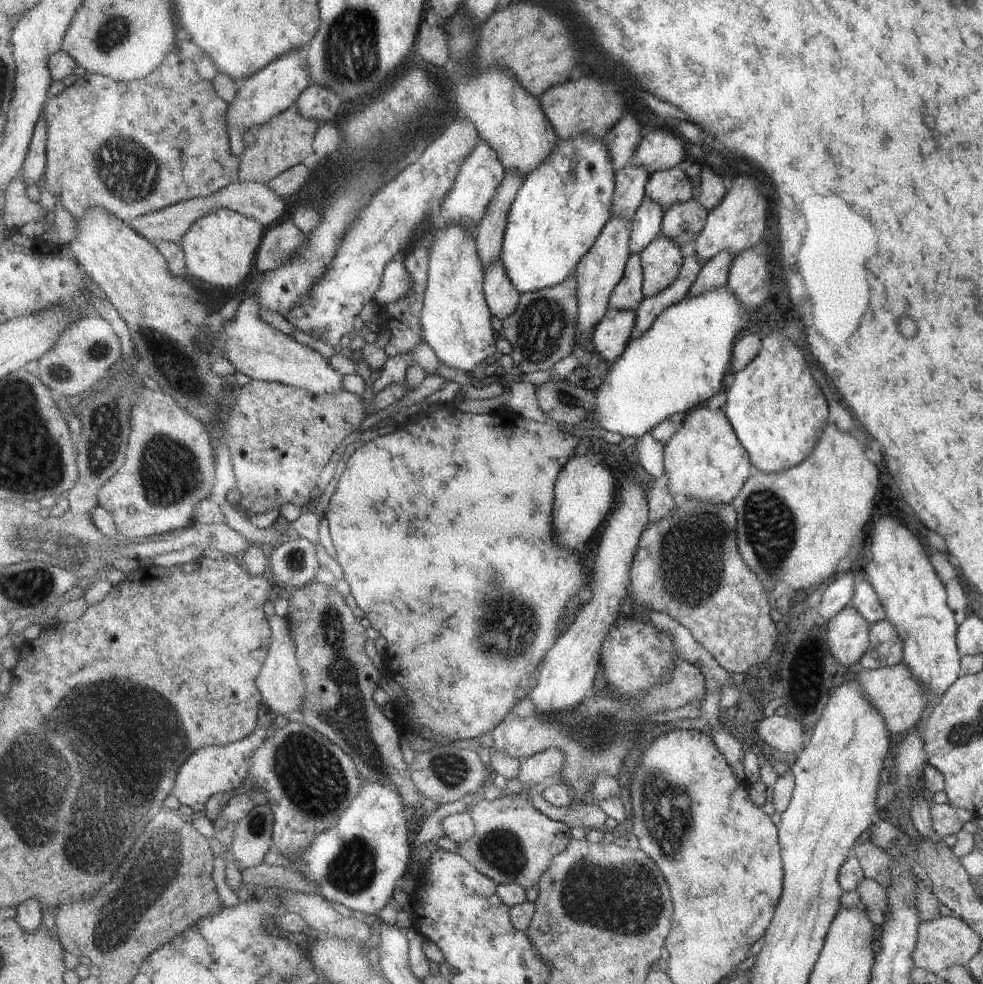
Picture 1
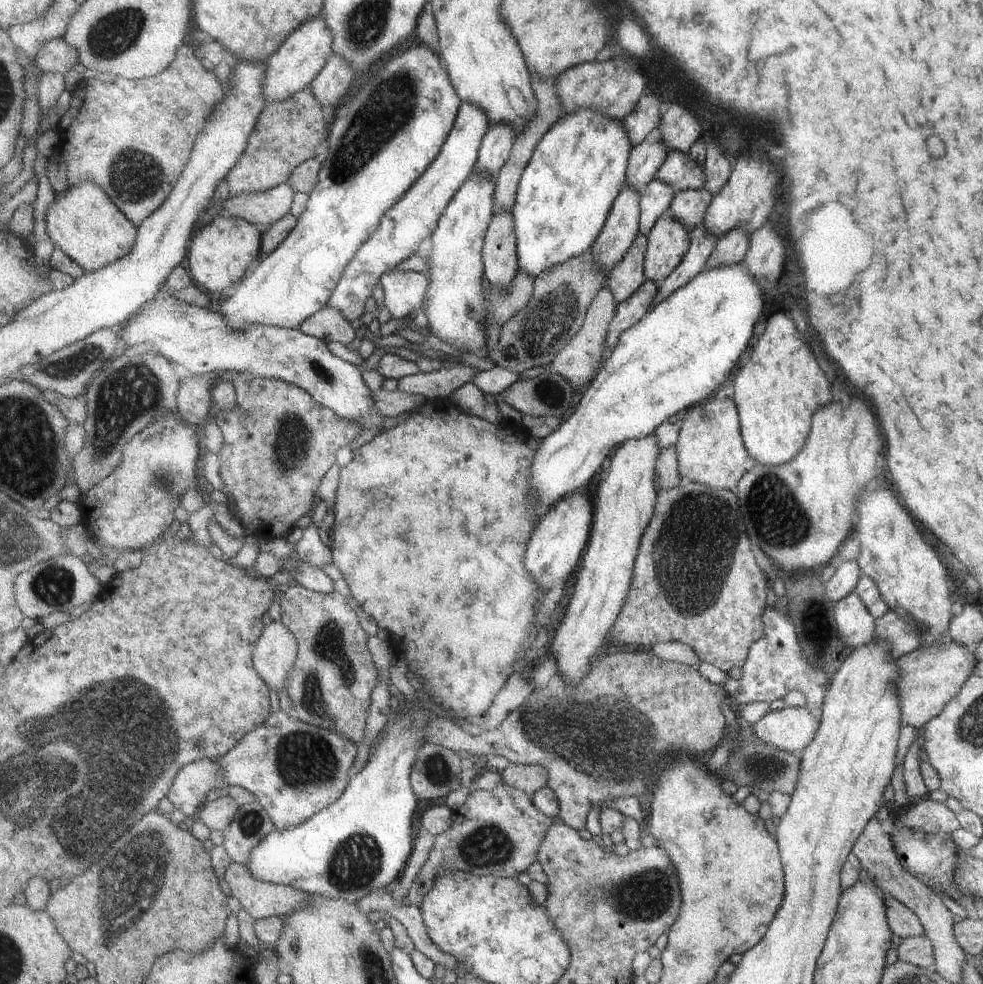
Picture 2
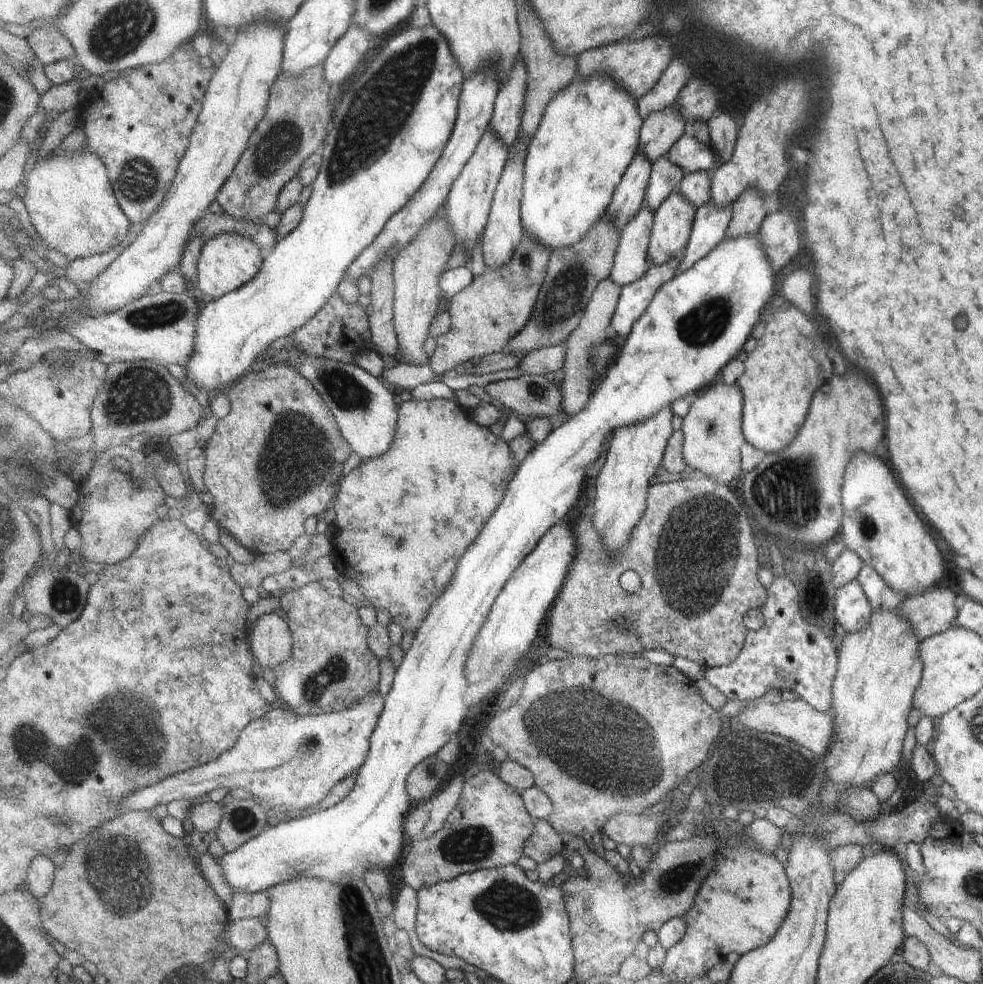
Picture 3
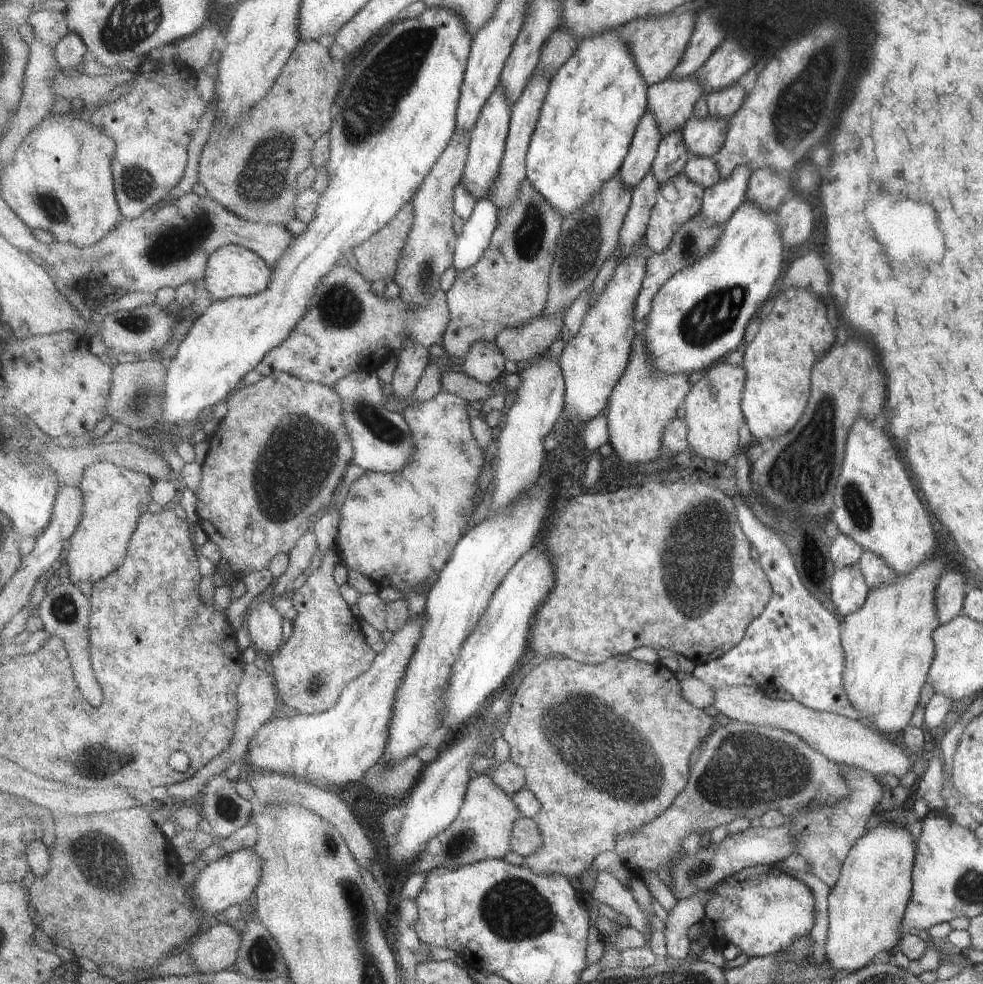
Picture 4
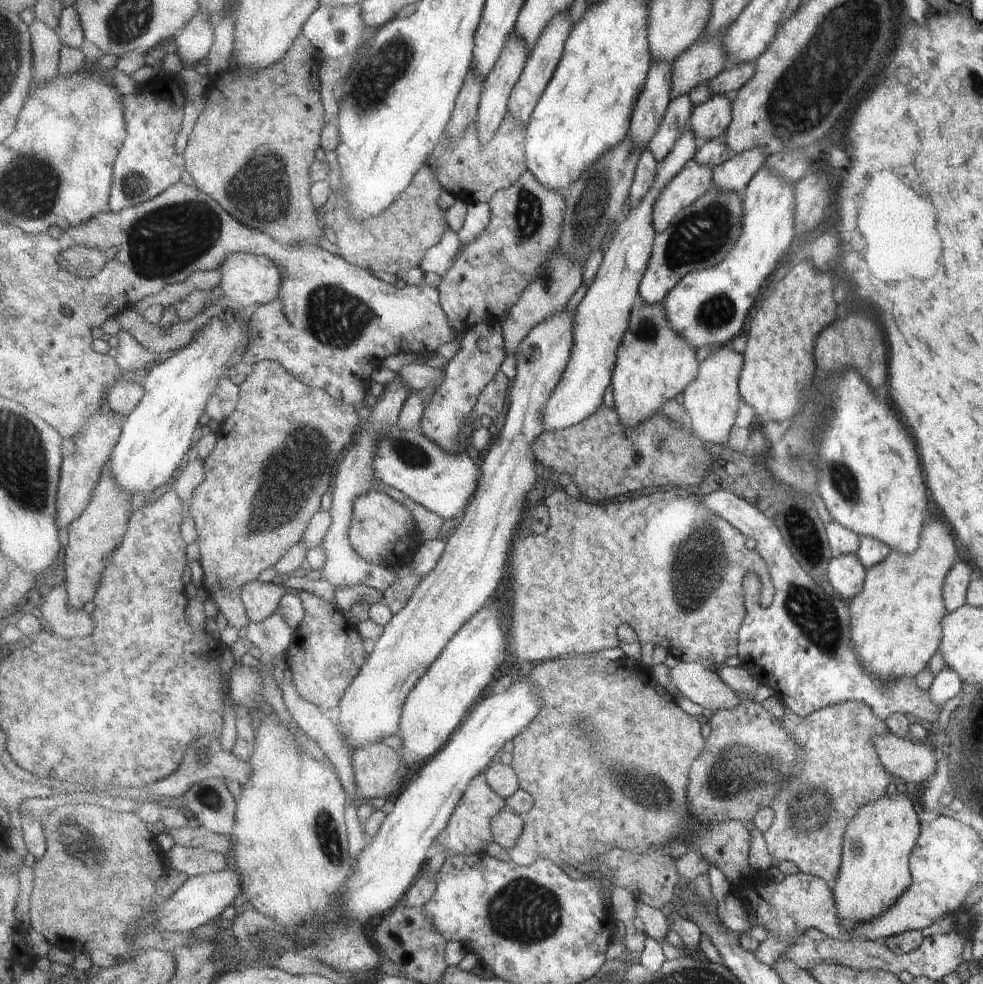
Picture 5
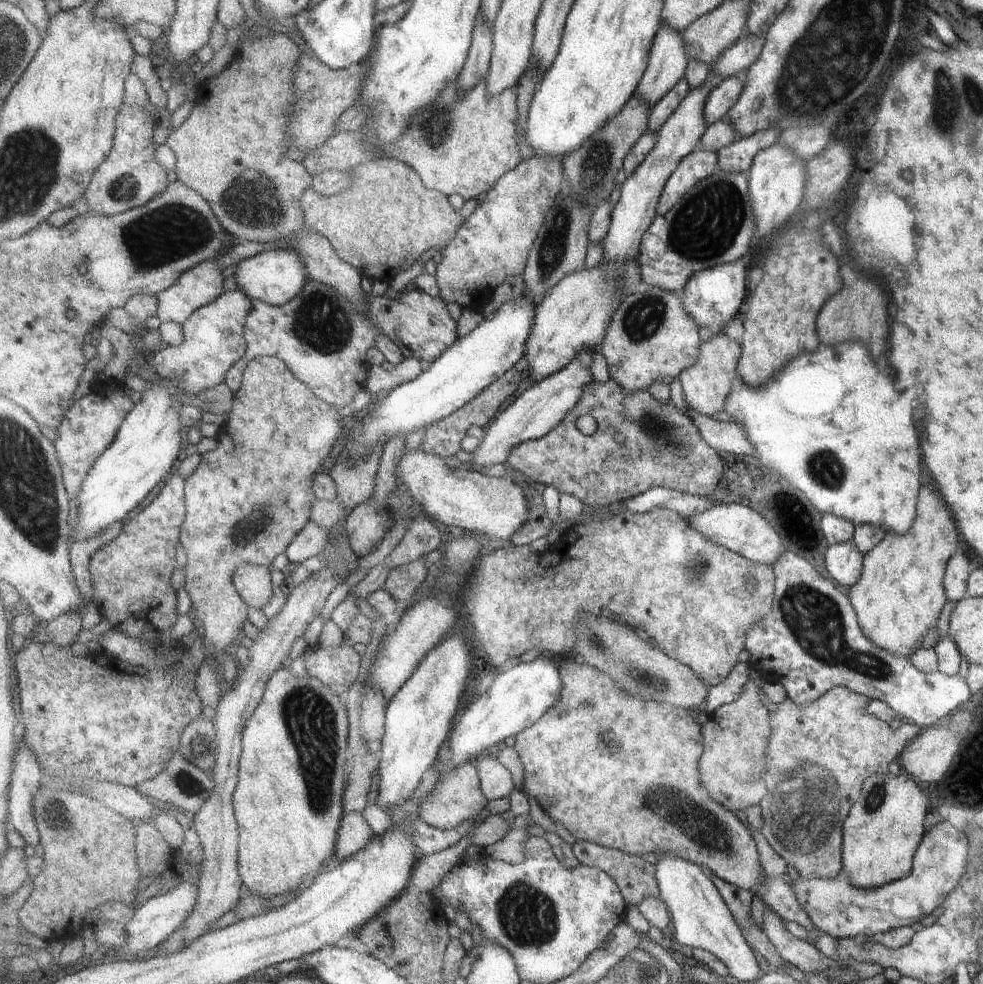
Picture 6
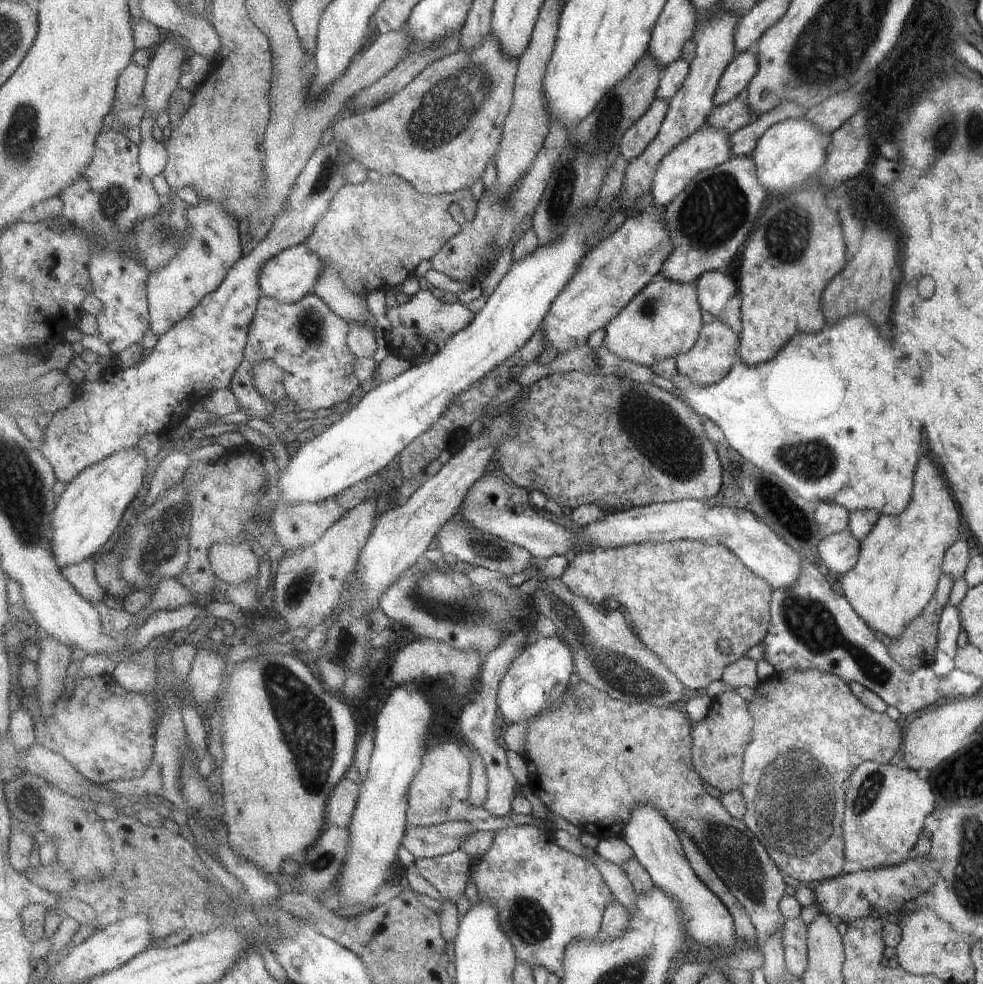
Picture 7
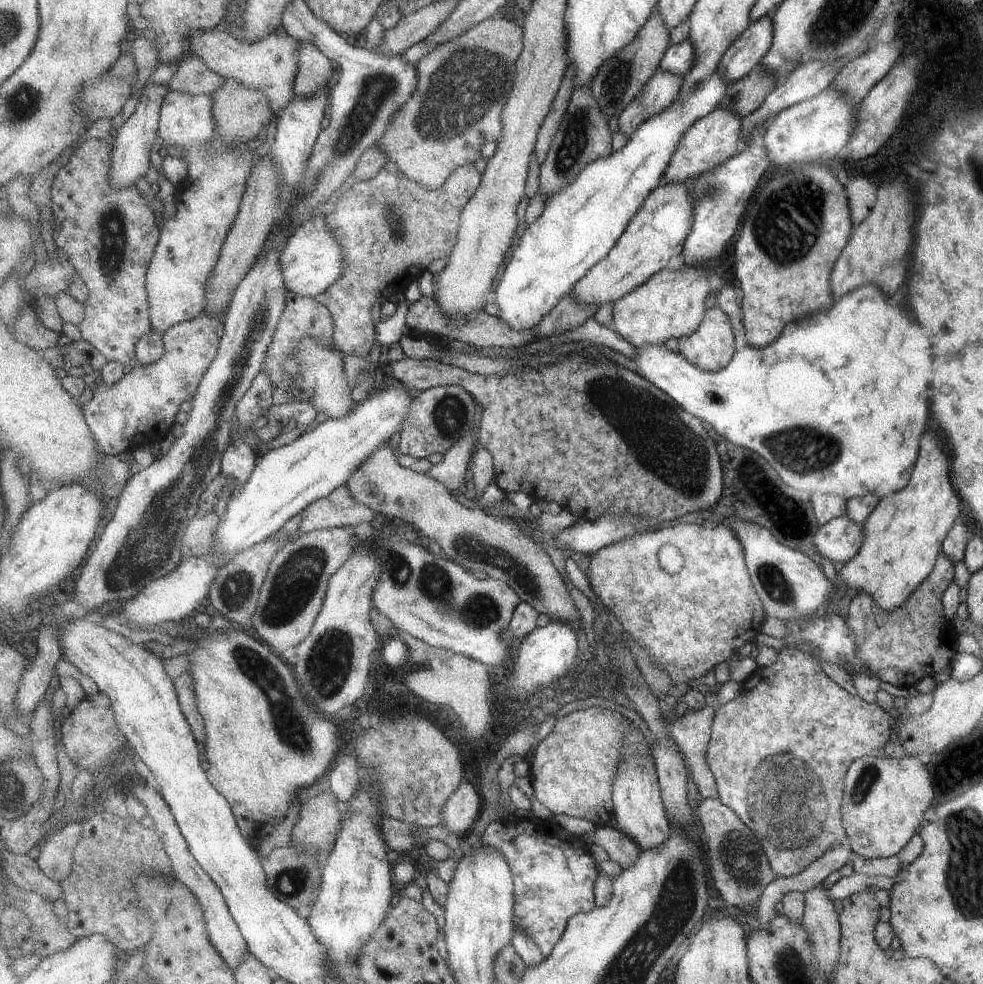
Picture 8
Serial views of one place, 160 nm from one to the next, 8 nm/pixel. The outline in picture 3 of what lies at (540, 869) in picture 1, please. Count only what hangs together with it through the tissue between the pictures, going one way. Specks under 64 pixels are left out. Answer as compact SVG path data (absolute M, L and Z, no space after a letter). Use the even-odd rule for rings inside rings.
M485 767L466 779L461 800L445 826L428 839L414 840L404 860L404 882L418 892L443 881L452 881L463 873L518 865L526 855L524 846L535 832L535 818L529 814L524 798L499 774Z

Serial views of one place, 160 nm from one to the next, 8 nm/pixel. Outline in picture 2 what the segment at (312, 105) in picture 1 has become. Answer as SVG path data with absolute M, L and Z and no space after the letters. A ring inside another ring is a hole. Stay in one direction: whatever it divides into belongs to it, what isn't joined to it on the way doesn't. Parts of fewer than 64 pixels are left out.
M333 54L312 82L312 93L323 106L335 106L355 82L355 70L343 57Z

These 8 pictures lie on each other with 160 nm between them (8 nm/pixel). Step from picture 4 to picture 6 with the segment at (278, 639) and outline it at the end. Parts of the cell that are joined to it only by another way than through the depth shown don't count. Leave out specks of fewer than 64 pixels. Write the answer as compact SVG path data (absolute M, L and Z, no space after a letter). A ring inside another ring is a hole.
M243 565L236 570L233 582L240 592L241 598L256 610L261 611L273 598L273 582L267 567Z

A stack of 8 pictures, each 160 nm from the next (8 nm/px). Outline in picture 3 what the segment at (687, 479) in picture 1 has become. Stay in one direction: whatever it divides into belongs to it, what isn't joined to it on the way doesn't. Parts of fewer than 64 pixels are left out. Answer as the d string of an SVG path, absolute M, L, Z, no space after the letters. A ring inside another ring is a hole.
M719 379L709 388L698 392L683 418L681 430L684 432L684 459L692 470L701 471L725 485L742 476L743 395L738 384L728 385Z

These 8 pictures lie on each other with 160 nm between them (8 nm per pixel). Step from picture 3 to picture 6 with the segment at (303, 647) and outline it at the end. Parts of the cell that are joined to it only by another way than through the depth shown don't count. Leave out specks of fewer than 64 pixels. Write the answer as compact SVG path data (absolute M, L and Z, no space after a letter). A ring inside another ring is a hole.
M341 643L338 647L319 647L313 649L304 659L307 674L317 677L325 683L337 696L351 690L360 680L363 655L349 643Z

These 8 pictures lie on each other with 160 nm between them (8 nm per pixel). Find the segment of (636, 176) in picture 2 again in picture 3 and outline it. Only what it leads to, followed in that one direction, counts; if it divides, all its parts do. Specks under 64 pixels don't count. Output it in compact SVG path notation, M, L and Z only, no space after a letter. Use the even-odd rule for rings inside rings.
M676 106L652 113L641 129L640 152L652 163L667 157L677 141L686 134L687 125L687 120Z

